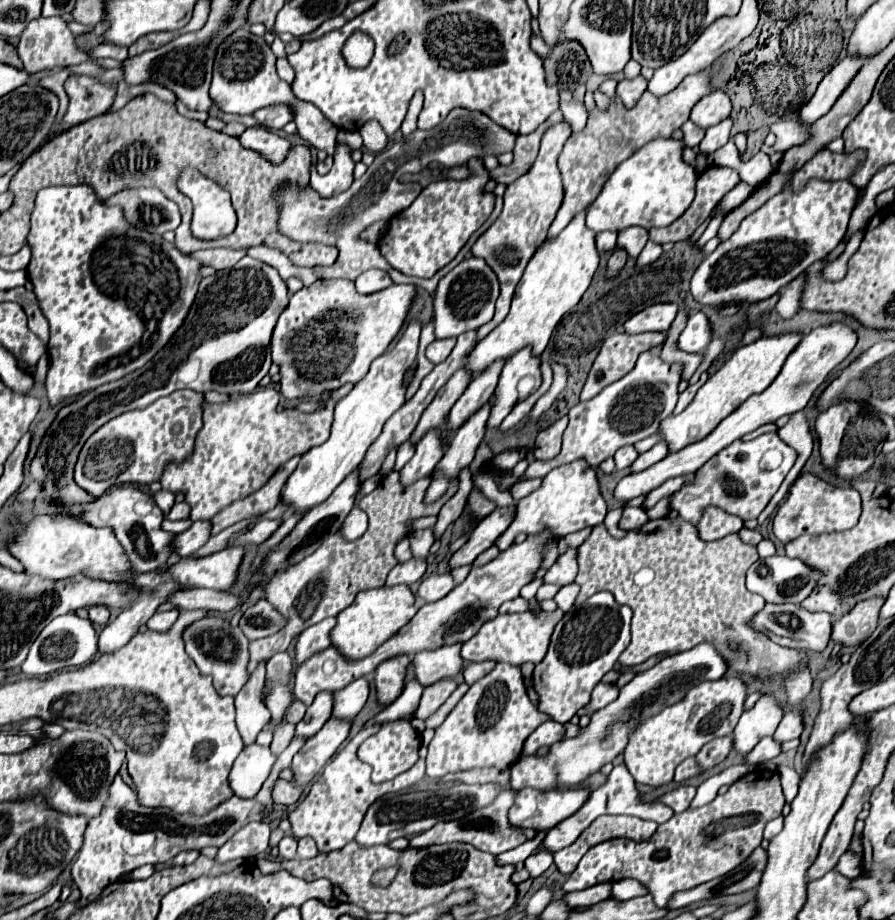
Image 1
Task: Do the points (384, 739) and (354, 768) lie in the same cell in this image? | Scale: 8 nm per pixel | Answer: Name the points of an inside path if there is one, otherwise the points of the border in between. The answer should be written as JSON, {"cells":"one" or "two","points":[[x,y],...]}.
{"cells":"two","points":[[380,724],[379,731],[369,736],[357,750],[357,756],[370,766],[371,780],[378,784]]}

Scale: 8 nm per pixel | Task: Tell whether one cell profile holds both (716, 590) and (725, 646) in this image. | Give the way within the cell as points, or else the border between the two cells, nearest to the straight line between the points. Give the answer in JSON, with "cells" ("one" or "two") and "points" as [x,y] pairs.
{"cells":"one","points":[[720,604],[714,616],[719,629]]}

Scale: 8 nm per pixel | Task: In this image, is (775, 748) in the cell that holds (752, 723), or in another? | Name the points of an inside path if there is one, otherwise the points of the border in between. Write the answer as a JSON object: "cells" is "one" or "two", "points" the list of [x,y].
{"cells":"two","points":[[742,755],[745,755],[747,754],[747,752],[750,752],[763,738],[766,738],[767,736],[773,737]]}

